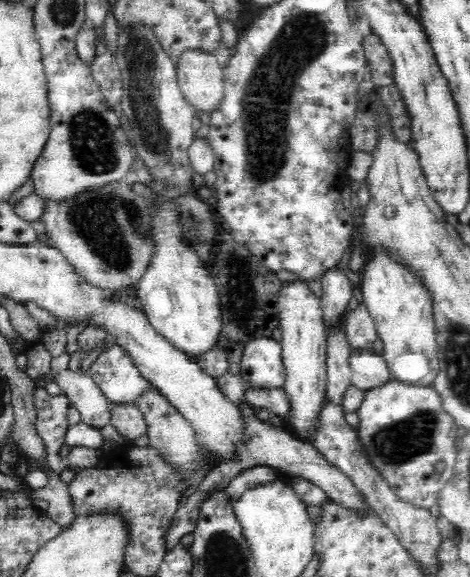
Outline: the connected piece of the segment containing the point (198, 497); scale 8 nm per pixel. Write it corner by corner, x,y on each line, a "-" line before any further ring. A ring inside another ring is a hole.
240,401
235,404
239,416
243,420
243,431
241,432
241,439
237,440
234,445
233,455
223,463
220,463
212,471
209,471
206,476
197,484
192,494
189,494
180,504
178,511
174,518
172,518
172,526
166,534
166,550
169,551
173,546
176,546
180,542
182,536
191,534
192,530
196,528
198,524
198,517
201,516
201,509
204,502
216,494
216,492
222,492
225,490
244,470
250,470
254,468
256,464
262,464
262,466
272,466
276,469
277,473
284,472
284,474
290,474
294,477
302,477
311,481
316,486
319,486
326,494
328,499
336,501
336,503
350,508
351,510
357,510
362,512
365,504
365,499
358,492
358,489
351,483
351,480
342,474
333,464
330,464
316,447
311,444
306,444
299,441
294,437
294,434
284,426
272,425
270,422
262,422
257,415
257,408
248,404
246,401

